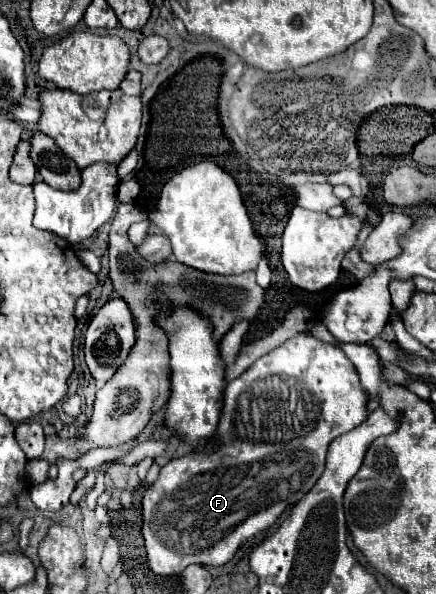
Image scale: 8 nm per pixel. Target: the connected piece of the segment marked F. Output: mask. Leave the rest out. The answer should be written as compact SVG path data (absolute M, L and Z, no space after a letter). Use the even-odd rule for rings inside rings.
M300 332L300 334L292 336L282 346L274 348L270 354L258 358L242 376L238 376L236 380L232 380L226 386L224 406L222 406L220 424L218 424L218 432L216 432L218 444L208 444L206 448L194 450L194 452L190 452L184 458L170 460L160 470L160 476L158 476L156 484L152 484L146 490L146 494L142 498L142 508L144 508L144 528L142 528L142 534L144 534L144 542L146 542L150 570L154 574L158 574L158 576L176 576L176 574L180 574L190 564L202 564L202 566L222 566L222 564L226 564L234 556L234 552L238 550L238 546L244 540L248 540L250 536L254 536L260 530L266 530L268 526L272 526L288 506L296 504L302 496L308 494L308 490L316 484L316 480L320 478L320 474L324 470L324 460L326 460L328 444L334 438L350 432L352 428L356 428L360 422L366 420L366 416L368 416L368 412L366 412L366 400L368 398L366 398L366 392L360 386L358 372L352 366L352 362L346 360L344 352L340 348L332 346L332 344L326 344L326 342L322 342L322 340L306 334L306 332Z

